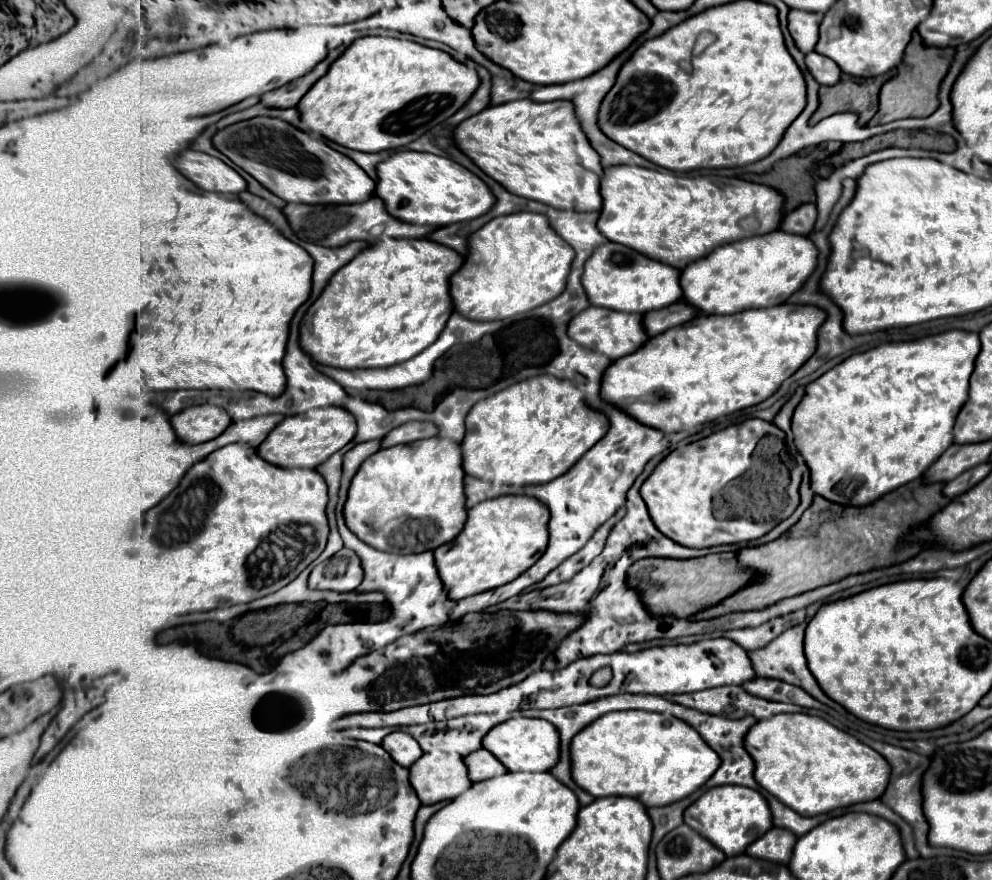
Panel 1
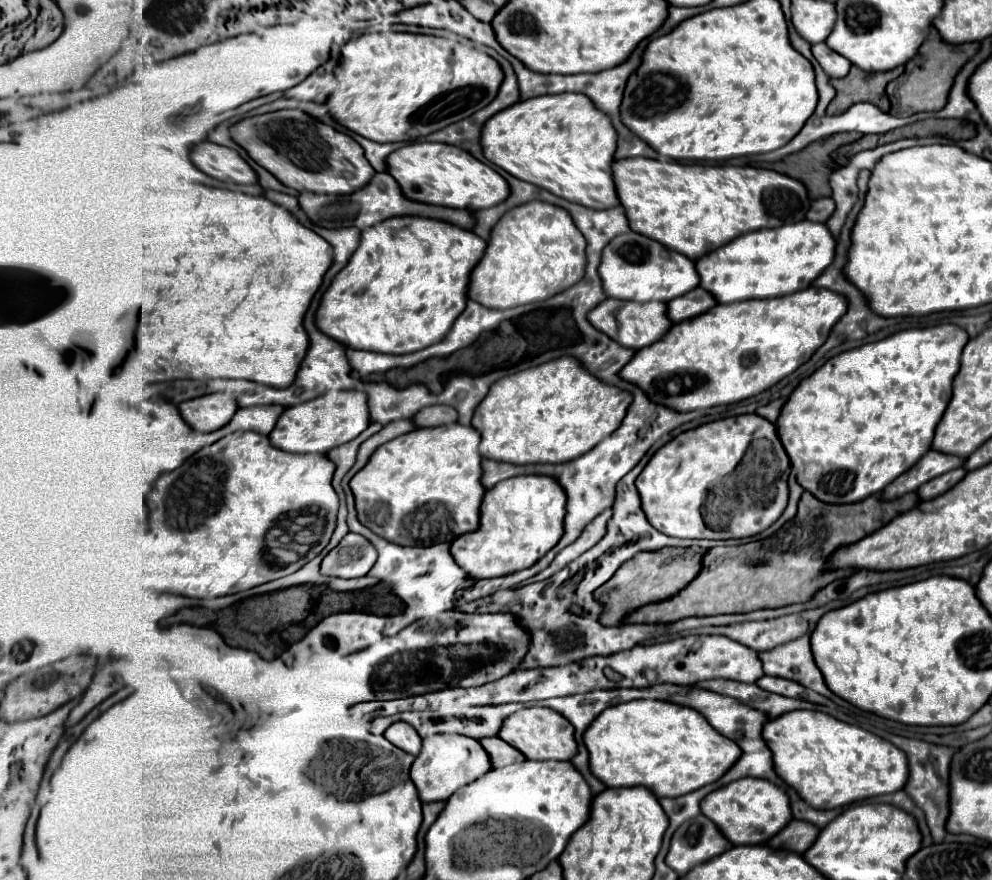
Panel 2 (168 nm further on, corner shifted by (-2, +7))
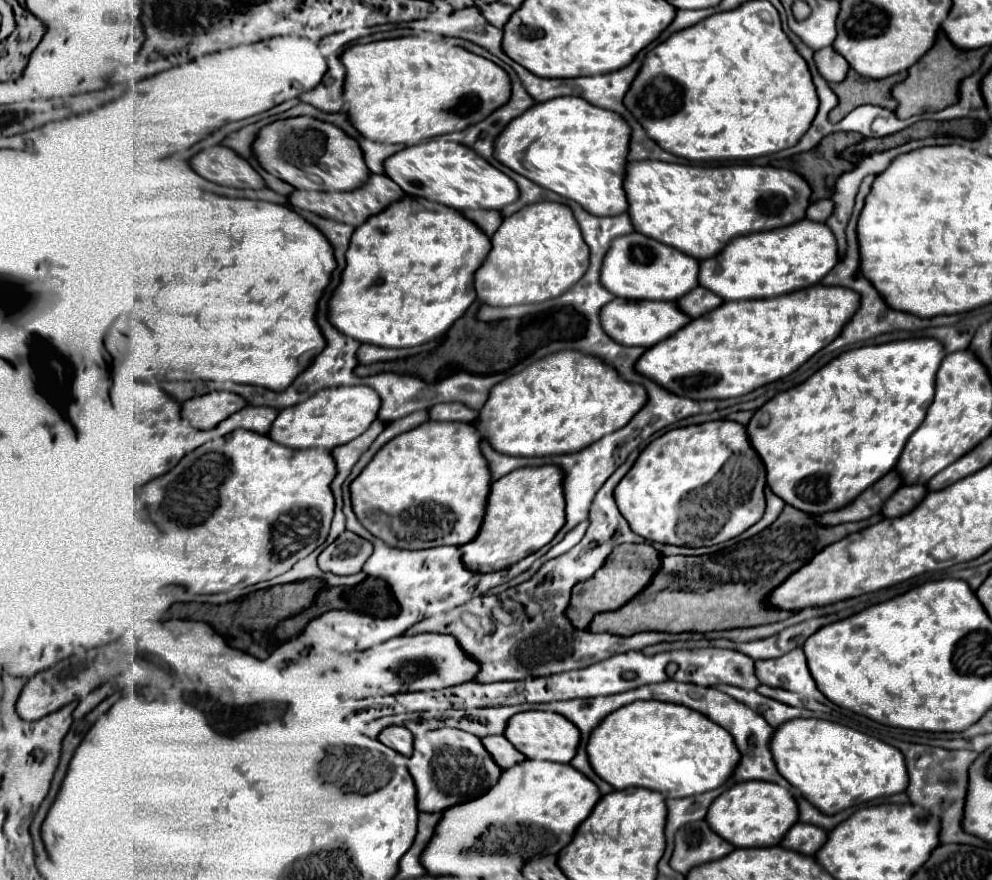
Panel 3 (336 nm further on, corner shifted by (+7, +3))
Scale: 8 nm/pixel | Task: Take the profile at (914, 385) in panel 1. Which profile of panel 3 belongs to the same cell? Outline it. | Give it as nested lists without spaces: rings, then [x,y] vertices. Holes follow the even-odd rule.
[[[933,337],[867,345],[835,357],[805,383],[791,387],[761,409],[749,421],[749,437],[767,467],[769,487],[789,505],[805,513],[823,515],[837,511],[889,473],[913,431],[923,423],[935,397],[935,373],[945,357],[945,347]]]

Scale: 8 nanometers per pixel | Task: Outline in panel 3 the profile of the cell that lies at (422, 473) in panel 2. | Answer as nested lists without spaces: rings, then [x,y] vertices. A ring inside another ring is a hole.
[[[427,421],[401,437],[391,439],[383,449],[369,461],[369,465],[351,481],[351,501],[359,523],[385,541],[399,549],[429,549],[441,545],[465,545],[469,543],[481,525],[485,513],[485,501],[489,495],[489,467],[479,449],[479,435],[469,423],[437,423]],[[405,515],[405,519],[401,519]],[[409,515],[409,517],[407,517]],[[401,529],[405,535],[399,537]]]

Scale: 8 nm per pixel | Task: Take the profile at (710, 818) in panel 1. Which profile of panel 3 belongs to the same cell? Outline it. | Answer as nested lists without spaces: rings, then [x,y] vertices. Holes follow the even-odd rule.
[[[743,781],[721,793],[711,803],[705,819],[733,847],[771,847],[779,845],[787,829],[797,823],[797,815],[797,803],[785,787],[767,781]]]

